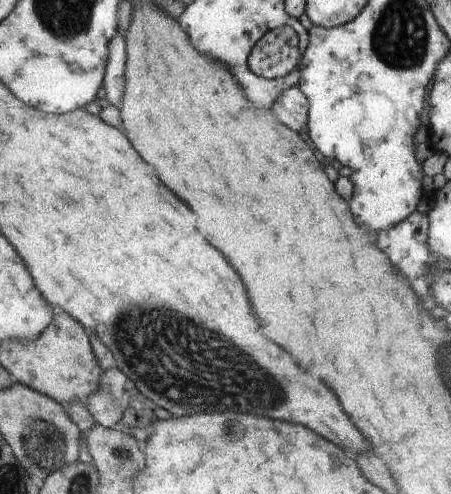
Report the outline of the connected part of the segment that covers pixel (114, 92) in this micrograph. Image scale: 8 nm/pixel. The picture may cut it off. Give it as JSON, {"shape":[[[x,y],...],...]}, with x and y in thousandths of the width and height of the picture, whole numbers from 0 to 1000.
{"shape":[[[264,65],[239,89],[242,109],[233,140],[231,170],[237,186],[237,206],[255,219],[268,215],[273,198],[273,170],[277,170],[277,81]]]}

